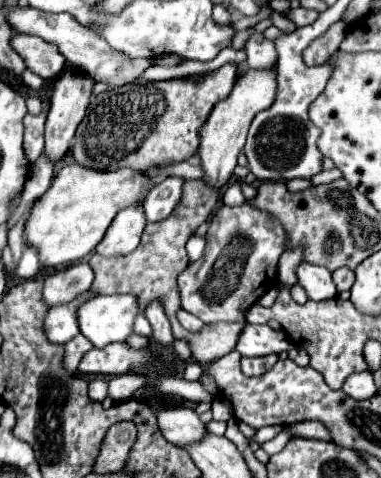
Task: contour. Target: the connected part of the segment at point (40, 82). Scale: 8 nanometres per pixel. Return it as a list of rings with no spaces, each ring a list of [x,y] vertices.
[[[26,69],[22,75],[22,80],[25,86],[31,87],[33,90],[39,91],[45,84],[45,80],[37,74],[33,73],[30,69]]]

